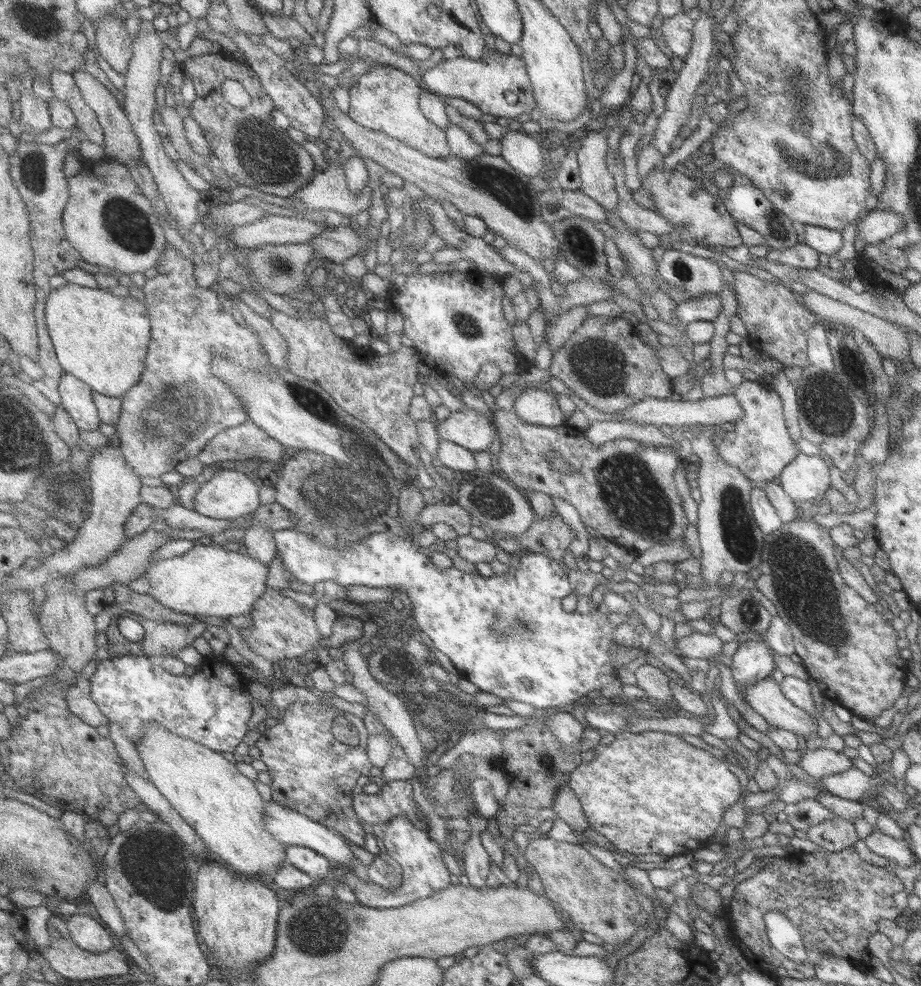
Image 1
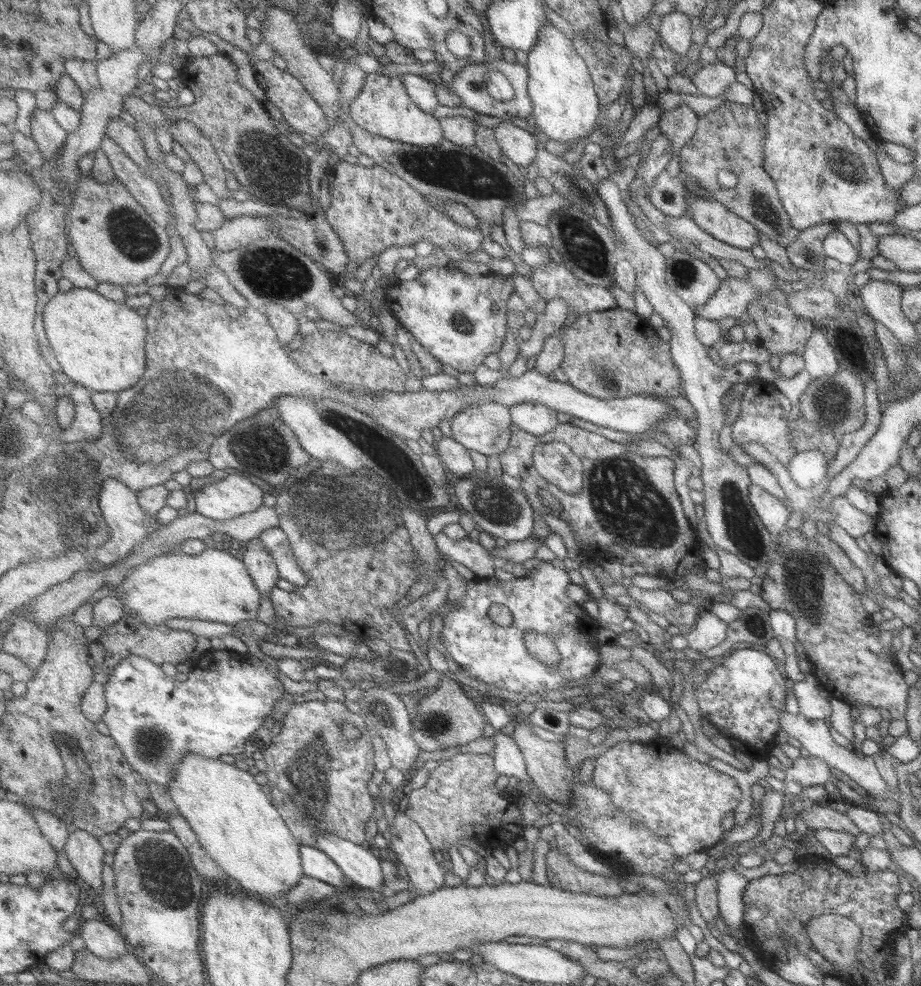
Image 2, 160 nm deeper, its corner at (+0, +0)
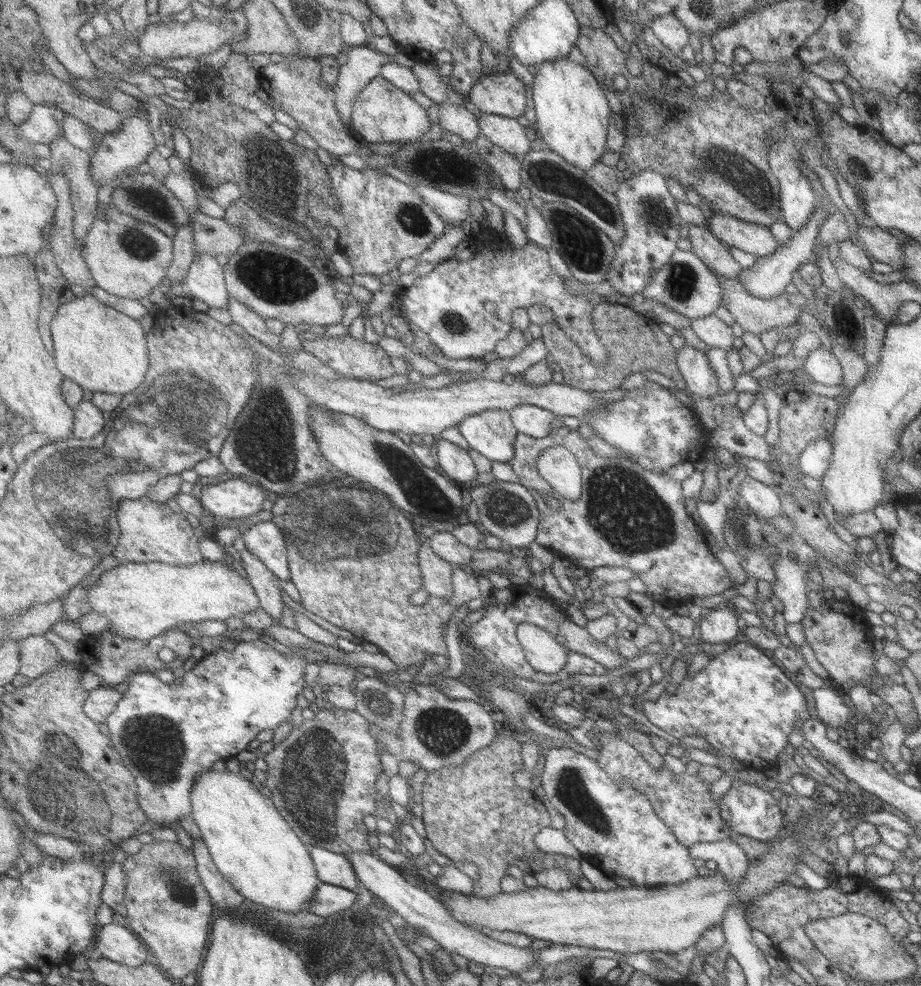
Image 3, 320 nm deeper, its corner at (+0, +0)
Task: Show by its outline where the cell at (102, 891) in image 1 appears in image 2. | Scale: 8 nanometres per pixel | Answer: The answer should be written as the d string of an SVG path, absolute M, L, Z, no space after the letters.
M79 830L69 834L63 849L64 855L76 870L87 891L101 898L103 868L110 857L97 837L88 831Z

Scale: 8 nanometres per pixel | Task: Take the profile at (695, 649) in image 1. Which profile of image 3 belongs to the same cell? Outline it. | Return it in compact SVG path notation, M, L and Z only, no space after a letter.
M728 605L721 609L711 609L708 614L697 623L696 638L703 642L719 644L719 642L733 643L742 623L735 612L735 608Z

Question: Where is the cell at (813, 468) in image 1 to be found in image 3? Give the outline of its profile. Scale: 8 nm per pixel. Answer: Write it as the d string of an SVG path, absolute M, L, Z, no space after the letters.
M827 437L816 438L799 453L798 468L803 476L819 480L832 455L832 444Z

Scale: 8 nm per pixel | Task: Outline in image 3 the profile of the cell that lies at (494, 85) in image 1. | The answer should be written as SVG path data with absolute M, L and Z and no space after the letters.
M502 71L483 76L466 98L480 109L481 113L515 119L523 116L529 106L527 87L515 74Z

